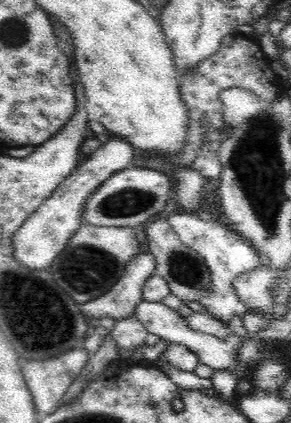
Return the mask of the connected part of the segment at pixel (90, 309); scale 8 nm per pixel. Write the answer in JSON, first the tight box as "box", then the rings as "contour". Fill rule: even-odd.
{"box":[82,250,156,321],"contour":[[[150,250],[136,254],[127,262],[124,275],[106,294],[82,304],[82,313],[88,318],[112,317],[116,321],[128,318],[142,300],[146,282],[156,275],[156,258]]]}

